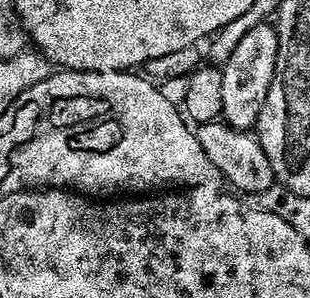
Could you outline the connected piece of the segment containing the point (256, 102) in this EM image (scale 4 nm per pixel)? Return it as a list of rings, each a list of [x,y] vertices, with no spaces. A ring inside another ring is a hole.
[[[260,23],[252,27],[236,43],[228,64],[223,64],[223,120],[228,126],[252,127],[259,124],[262,109],[269,99],[269,90],[274,85],[278,53],[280,52],[280,32],[275,26]]]

